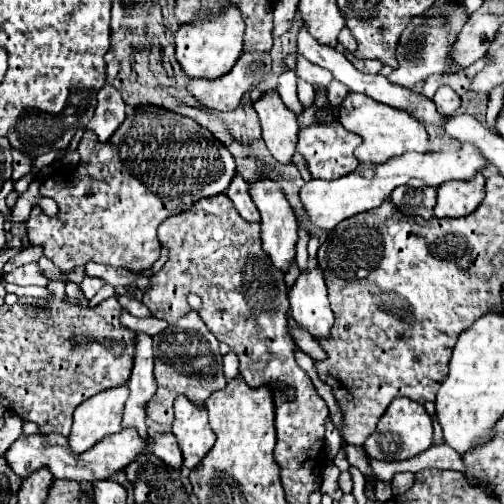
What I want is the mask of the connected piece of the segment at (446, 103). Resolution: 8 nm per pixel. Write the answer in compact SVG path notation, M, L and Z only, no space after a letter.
M440 87L434 95L434 103L436 103L436 109L438 113L446 113L446 115L454 115L458 105L460 105L460 97L456 95L454 89L450 87Z

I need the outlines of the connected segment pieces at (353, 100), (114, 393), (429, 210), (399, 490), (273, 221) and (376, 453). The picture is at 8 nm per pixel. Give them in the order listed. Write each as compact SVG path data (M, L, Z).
M348 93L344 97L338 119L342 119L342 125L346 129L364 137L362 145L354 153L360 163L382 163L392 157L400 157L406 151L420 151L420 153L430 151L430 137L420 121L416 121L408 113L402 113L390 105L378 103L362 93Z
M128 387L108 389L96 397L86 399L74 409L74 423L70 431L70 449L86 453L108 435L122 429L122 409L128 399Z
M410 179L406 185L400 185L390 199L404 215L420 215L424 219L434 217L436 187L426 185L422 179Z
M398 473L392 479L392 493L402 495L412 487L412 483L414 483L414 473Z
M256 181L254 185L250 185L250 195L252 195L252 201L256 203L260 215L262 215L262 249L264 253L268 253L268 257L272 259L274 267L278 267L282 273L288 273L288 269L292 267L294 263L294 257L296 257L296 241L298 241L298 223L296 223L296 217L280 189L278 183L274 181Z
M396 397L390 403L390 409L386 409L386 413L380 417L372 437L366 439L364 449L372 459L402 461L426 451L430 445L432 445L432 419L426 413L424 405L418 405L408 397Z

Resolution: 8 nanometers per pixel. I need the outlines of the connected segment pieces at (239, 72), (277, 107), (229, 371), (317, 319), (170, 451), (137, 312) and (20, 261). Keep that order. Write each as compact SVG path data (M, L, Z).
M264 51L242 53L230 73L218 79L192 79L188 91L210 109L234 111L252 85L258 85L270 73L272 57Z
M274 89L262 93L262 97L254 101L254 109L260 117L262 139L266 141L268 151L280 163L290 163L298 143L298 121L294 111L284 105Z
M234 353L224 355L224 375L226 375L226 379L240 375L238 373L238 359L234 357Z
M308 271L300 275L290 289L290 315L298 327L306 329L314 341L328 337L334 315L326 297L326 283L322 271Z
M158 433L152 437L154 441L154 447L152 447L152 453L156 457L160 457L168 467L172 469L182 469L182 453L180 453L180 447L176 443L176 437L172 433Z
M117 295L120 305L131 315L144 318L152 316L151 311L141 301L136 298L127 298L126 295Z
M30 245L30 247L22 249L18 255L14 255L9 263L14 263L14 267L20 267L20 265L26 265L26 263L36 263L40 257L42 257L42 247Z

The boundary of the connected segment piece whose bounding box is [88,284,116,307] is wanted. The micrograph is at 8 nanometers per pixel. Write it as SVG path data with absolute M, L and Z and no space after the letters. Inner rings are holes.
M106 284L104 287L102 287L102 289L100 289L100 291L97 292L97 294L91 300L89 300L88 306L95 307L103 300L115 295L115 288L111 285Z

